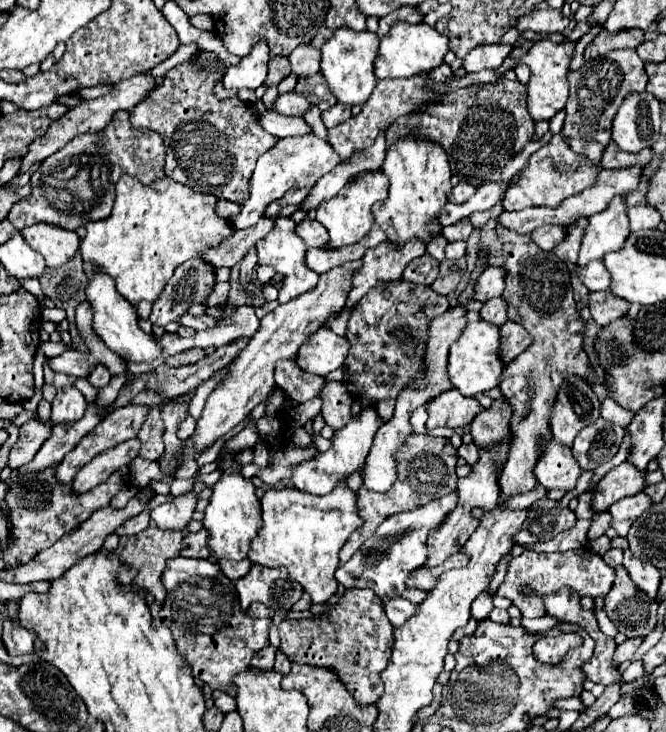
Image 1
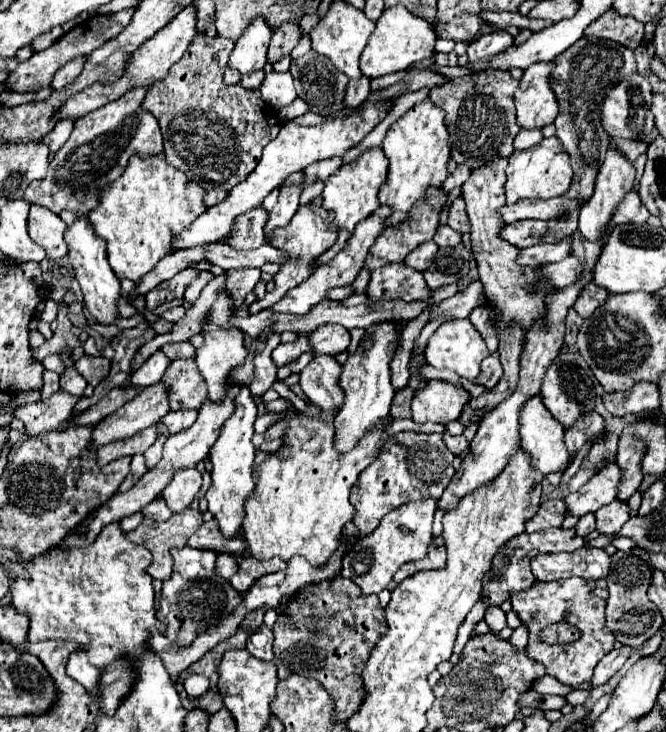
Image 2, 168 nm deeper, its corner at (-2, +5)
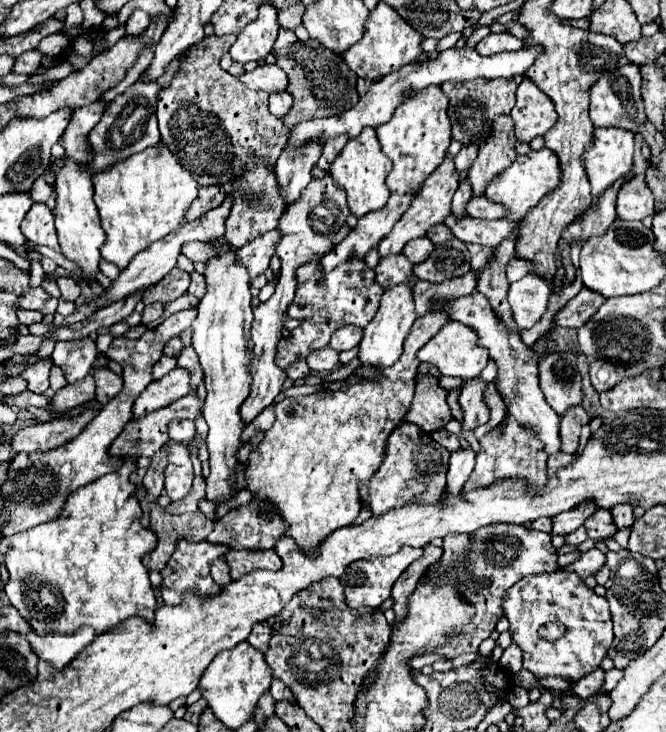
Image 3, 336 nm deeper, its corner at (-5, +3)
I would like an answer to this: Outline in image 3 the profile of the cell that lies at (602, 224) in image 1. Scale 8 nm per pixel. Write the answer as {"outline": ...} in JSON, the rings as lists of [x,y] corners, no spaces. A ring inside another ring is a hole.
{"outline":[[[594,128],[592,144],[580,156],[594,200],[632,170],[632,154],[634,132],[624,128]]]}

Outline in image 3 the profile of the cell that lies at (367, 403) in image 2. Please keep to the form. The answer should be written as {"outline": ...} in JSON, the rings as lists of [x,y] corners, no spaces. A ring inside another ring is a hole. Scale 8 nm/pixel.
{"outline":[[[412,276],[410,282],[384,290],[384,296],[380,300],[380,308],[378,308],[372,324],[368,324],[368,328],[364,328],[364,338],[360,342],[358,358],[362,360],[364,366],[376,366],[376,364],[392,366],[400,358],[402,342],[416,320],[416,310],[414,310],[414,300],[412,300],[412,290],[414,290],[416,282],[418,282],[418,278]]]}

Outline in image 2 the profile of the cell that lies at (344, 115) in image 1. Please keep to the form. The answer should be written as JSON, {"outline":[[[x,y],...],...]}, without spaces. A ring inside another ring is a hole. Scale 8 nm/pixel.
{"outline":[[[363,76],[359,78],[359,82],[349,82],[343,104],[345,108],[357,108],[367,96],[369,96],[369,78]]]}

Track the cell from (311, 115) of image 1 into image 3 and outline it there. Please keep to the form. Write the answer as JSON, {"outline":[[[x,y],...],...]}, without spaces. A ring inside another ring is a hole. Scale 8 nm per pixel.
{"outline":[[[288,92],[282,94],[270,94],[270,112],[278,118],[282,118],[292,108],[292,96]]]}

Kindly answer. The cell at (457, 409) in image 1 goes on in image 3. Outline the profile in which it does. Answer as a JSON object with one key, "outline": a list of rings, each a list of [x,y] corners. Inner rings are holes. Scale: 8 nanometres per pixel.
{"outline":[[[428,374],[416,376],[414,398],[404,420],[416,424],[418,428],[424,428],[424,432],[442,428],[452,420],[450,408],[446,404],[446,390],[438,386],[436,378]]]}

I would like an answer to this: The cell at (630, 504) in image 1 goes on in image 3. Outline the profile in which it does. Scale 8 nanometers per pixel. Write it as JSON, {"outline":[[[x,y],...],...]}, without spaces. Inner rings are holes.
{"outline":[[[594,512],[586,522],[584,522],[584,528],[588,532],[588,536],[592,540],[598,540],[598,538],[612,538],[616,534],[616,526],[612,524],[612,514],[610,512]]]}

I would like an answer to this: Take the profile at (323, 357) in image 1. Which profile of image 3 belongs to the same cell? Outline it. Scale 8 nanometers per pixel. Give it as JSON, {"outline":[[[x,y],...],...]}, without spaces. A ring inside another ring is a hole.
{"outline":[[[344,326],[344,328],[338,328],[334,334],[332,334],[332,340],[330,340],[330,346],[338,352],[342,350],[350,350],[354,346],[358,346],[362,340],[362,328],[352,328],[352,326]]]}

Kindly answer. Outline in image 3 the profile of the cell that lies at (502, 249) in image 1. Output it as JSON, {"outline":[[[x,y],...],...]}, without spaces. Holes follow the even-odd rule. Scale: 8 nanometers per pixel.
{"outline":[[[498,116],[492,122],[490,136],[480,144],[478,156],[468,170],[468,180],[474,188],[474,196],[484,196],[484,188],[492,176],[504,172],[516,158],[514,152],[514,122],[510,116]]]}

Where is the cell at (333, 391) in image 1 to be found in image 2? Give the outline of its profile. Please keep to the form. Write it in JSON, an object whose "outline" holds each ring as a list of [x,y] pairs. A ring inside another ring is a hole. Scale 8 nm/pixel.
{"outline":[[[313,358],[301,372],[299,386],[307,398],[325,412],[343,408],[345,394],[339,386],[343,366],[335,358]]]}

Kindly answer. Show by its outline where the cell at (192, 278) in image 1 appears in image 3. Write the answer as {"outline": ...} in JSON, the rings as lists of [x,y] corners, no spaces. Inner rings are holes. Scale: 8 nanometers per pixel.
{"outline":[[[174,268],[168,276],[164,276],[156,286],[150,286],[144,294],[142,294],[142,302],[144,304],[152,304],[152,302],[172,302],[176,298],[180,298],[190,286],[190,274]]]}

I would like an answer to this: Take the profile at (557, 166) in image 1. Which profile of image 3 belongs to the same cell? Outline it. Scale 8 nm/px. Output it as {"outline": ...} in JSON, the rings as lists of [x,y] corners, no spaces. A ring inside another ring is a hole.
{"outline":[[[542,148],[536,152],[532,150],[524,156],[516,156],[510,168],[506,168],[502,174],[488,182],[484,196],[506,208],[504,216],[506,220],[520,220],[524,212],[528,212],[528,208],[534,208],[548,192],[552,192],[552,188],[556,188],[558,182],[560,182],[558,160],[556,156],[552,156],[552,152],[548,152],[548,148]]]}

